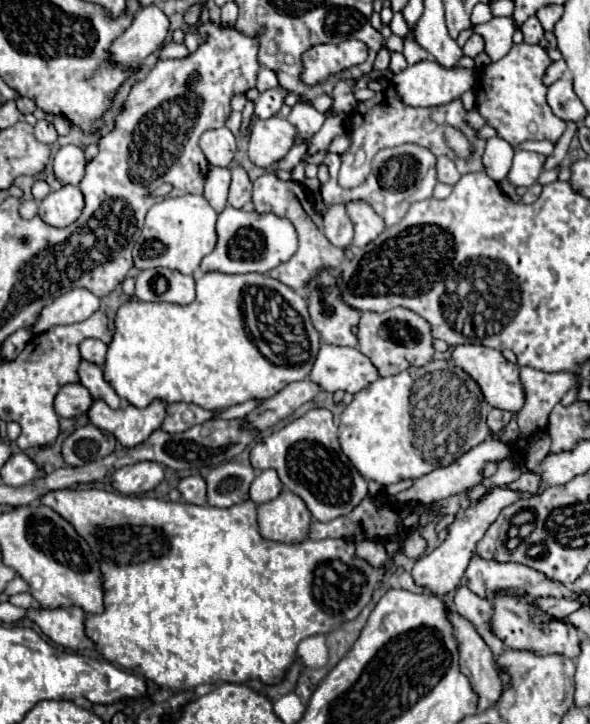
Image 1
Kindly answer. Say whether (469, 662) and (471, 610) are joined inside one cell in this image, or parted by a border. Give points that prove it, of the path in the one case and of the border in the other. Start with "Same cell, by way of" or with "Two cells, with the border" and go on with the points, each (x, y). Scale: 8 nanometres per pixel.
Two cells, with the border (453, 605), (466, 620), (469, 620), (469, 623), (473, 624), (473, 627), (476, 627), (484, 642), (491, 648), (494, 658)

